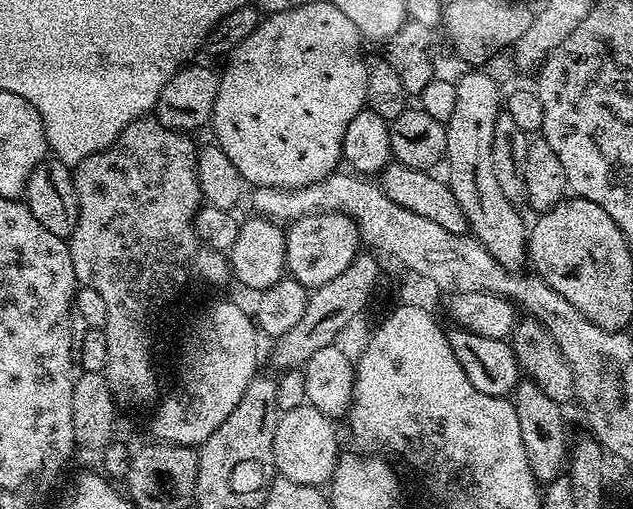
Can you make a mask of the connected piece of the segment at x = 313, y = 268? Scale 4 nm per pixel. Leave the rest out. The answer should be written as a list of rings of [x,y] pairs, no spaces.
[[[310,213],[308,217],[294,222],[286,230],[287,267],[286,272],[308,290],[329,283],[336,275],[341,275],[349,263],[353,263],[355,254],[360,252],[359,228],[351,217],[343,213]]]

